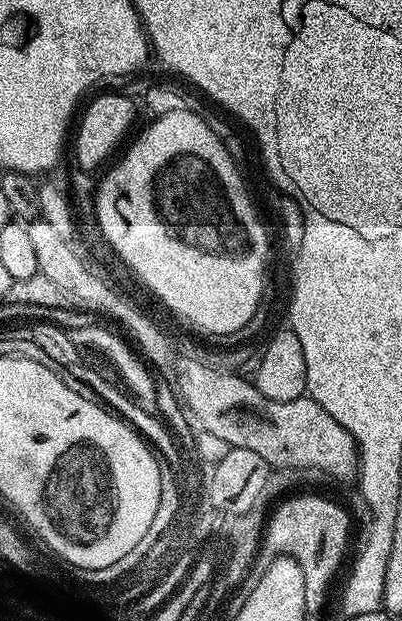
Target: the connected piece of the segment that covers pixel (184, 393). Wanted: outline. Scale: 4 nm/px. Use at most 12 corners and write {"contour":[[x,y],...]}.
{"contour":[[187,357],[193,421],[272,468],[358,473],[358,444],[309,396],[268,400]]}

